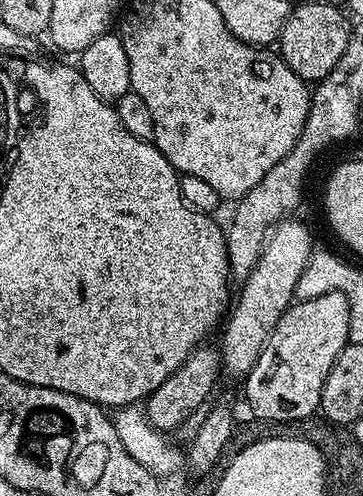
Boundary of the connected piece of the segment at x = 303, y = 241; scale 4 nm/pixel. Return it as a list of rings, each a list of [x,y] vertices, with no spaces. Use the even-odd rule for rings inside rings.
[[[289,217],[276,224],[274,230],[269,234],[268,239],[264,242],[262,253],[258,257],[258,265],[253,269],[247,279],[243,280],[240,291],[240,300],[235,300],[226,322],[223,324],[224,341],[219,344],[220,365],[225,376],[232,379],[247,380],[248,374],[254,369],[258,357],[262,357],[262,349],[270,341],[282,313],[292,306],[298,295],[300,278],[302,271],[310,261],[314,244],[312,244],[312,235],[308,232],[308,227],[304,223],[299,223],[296,217]]]

